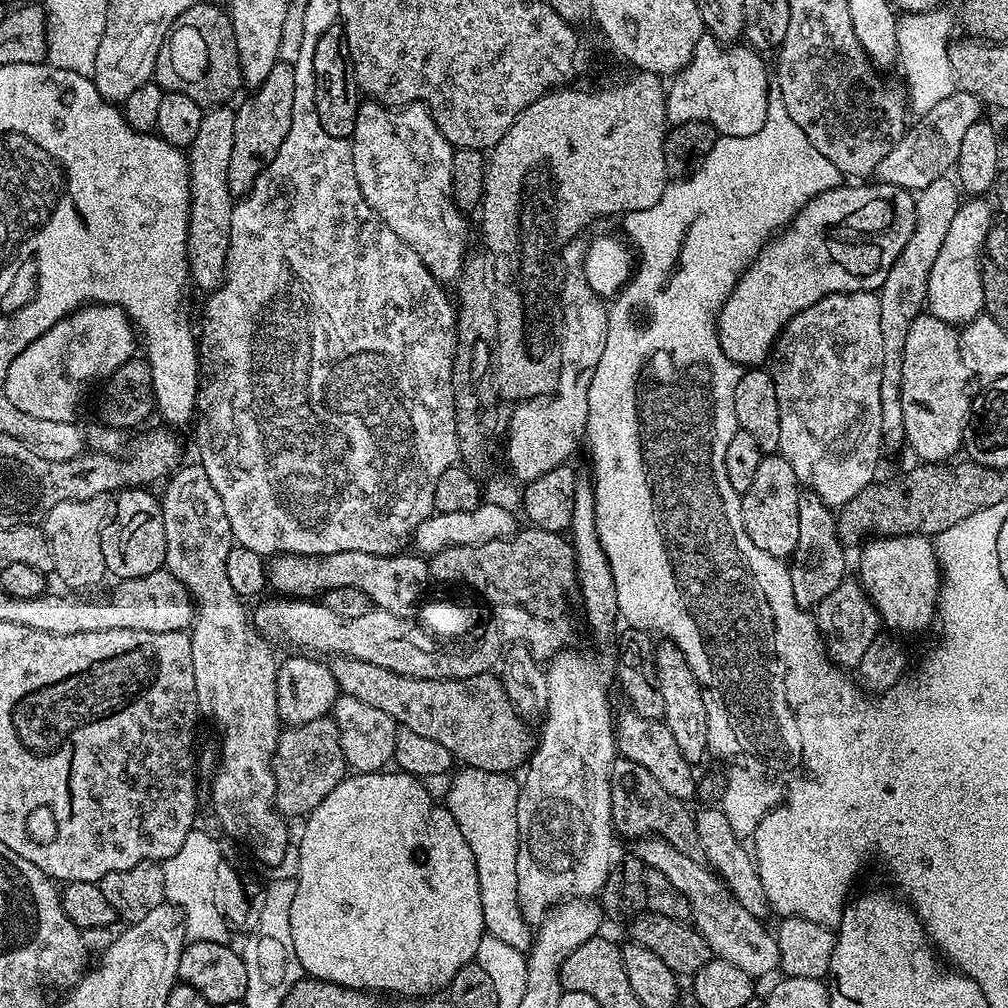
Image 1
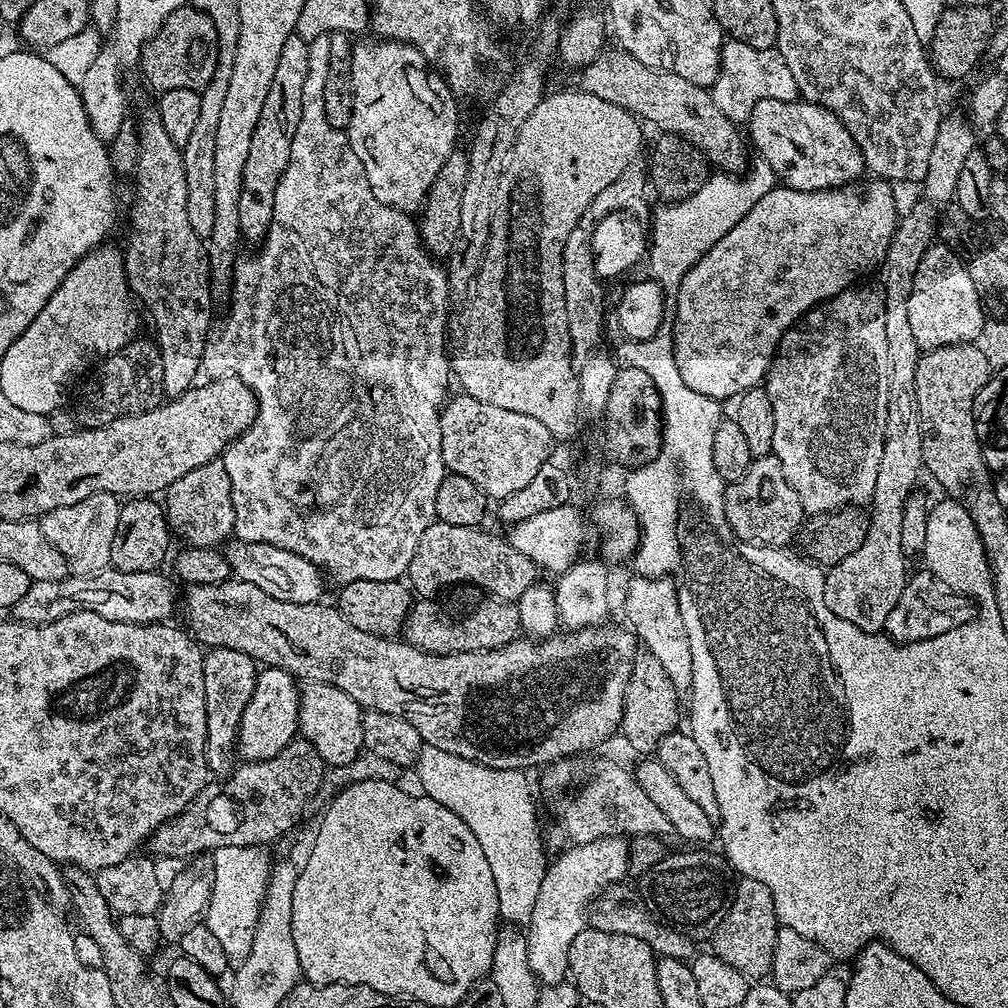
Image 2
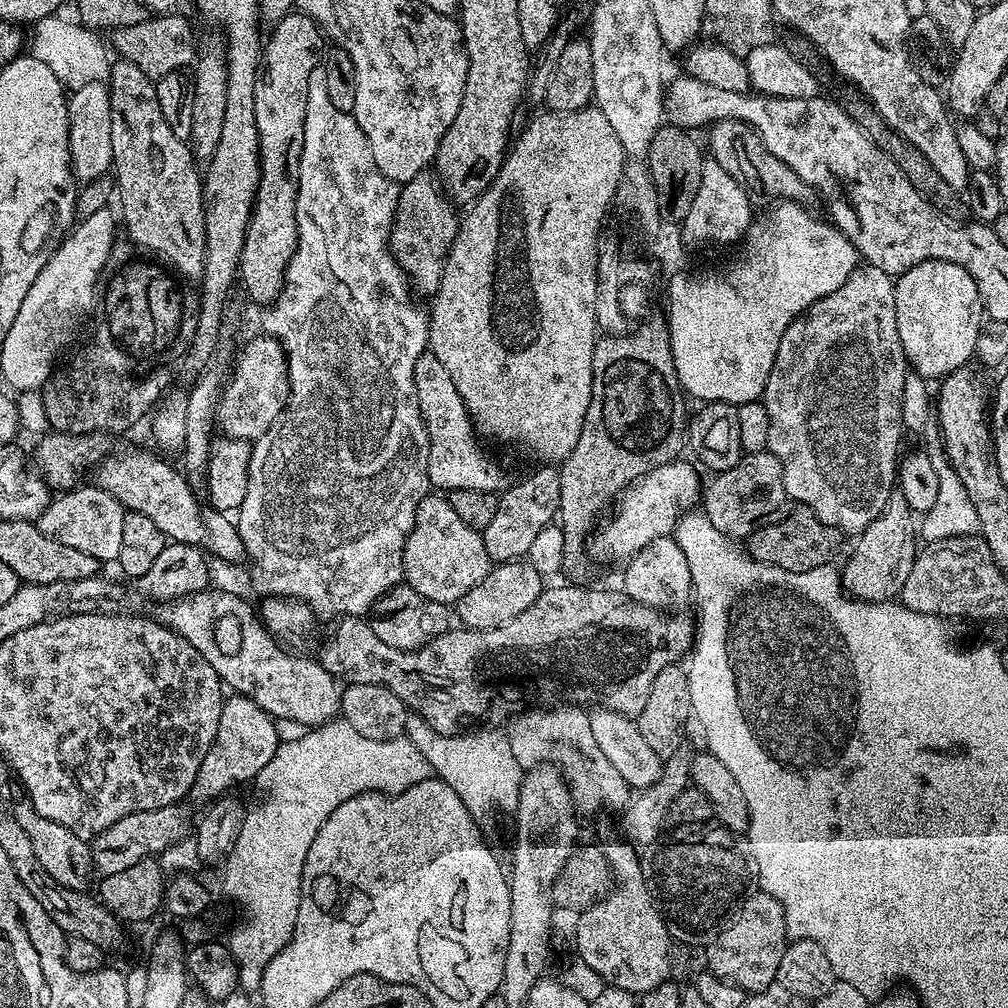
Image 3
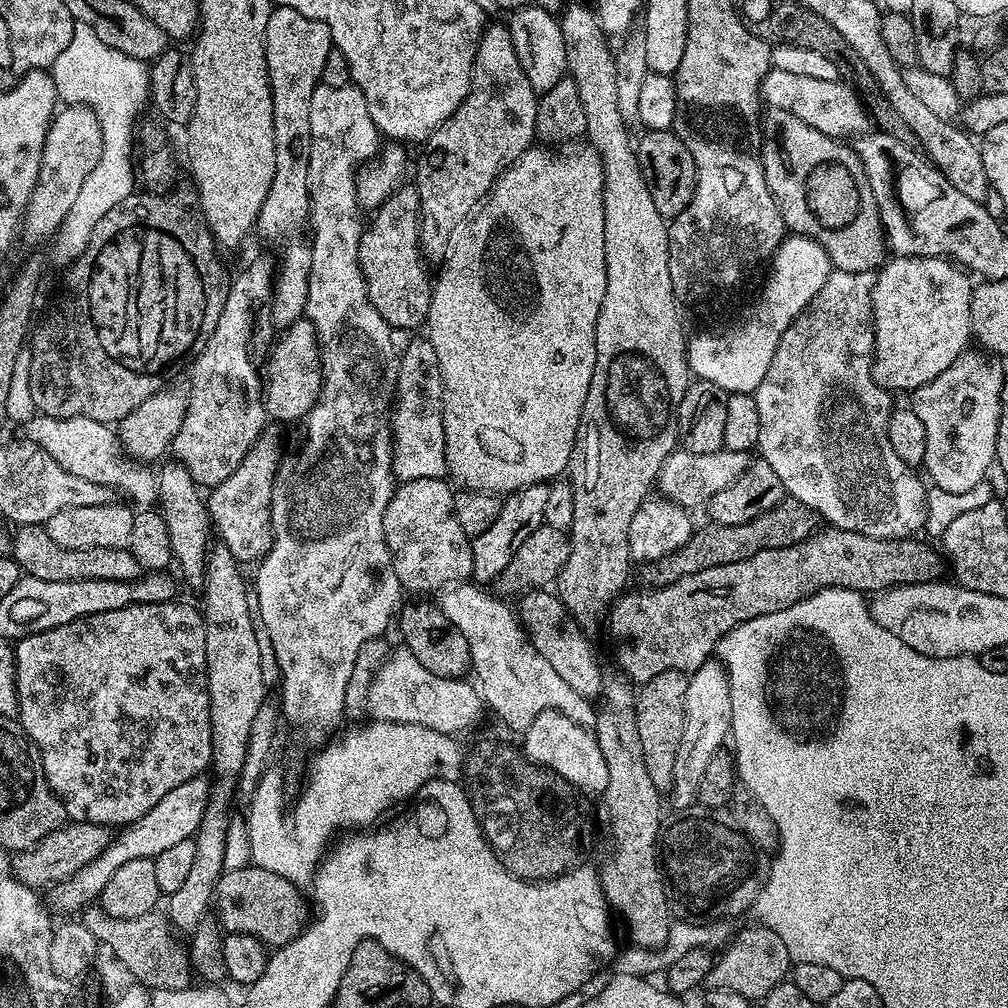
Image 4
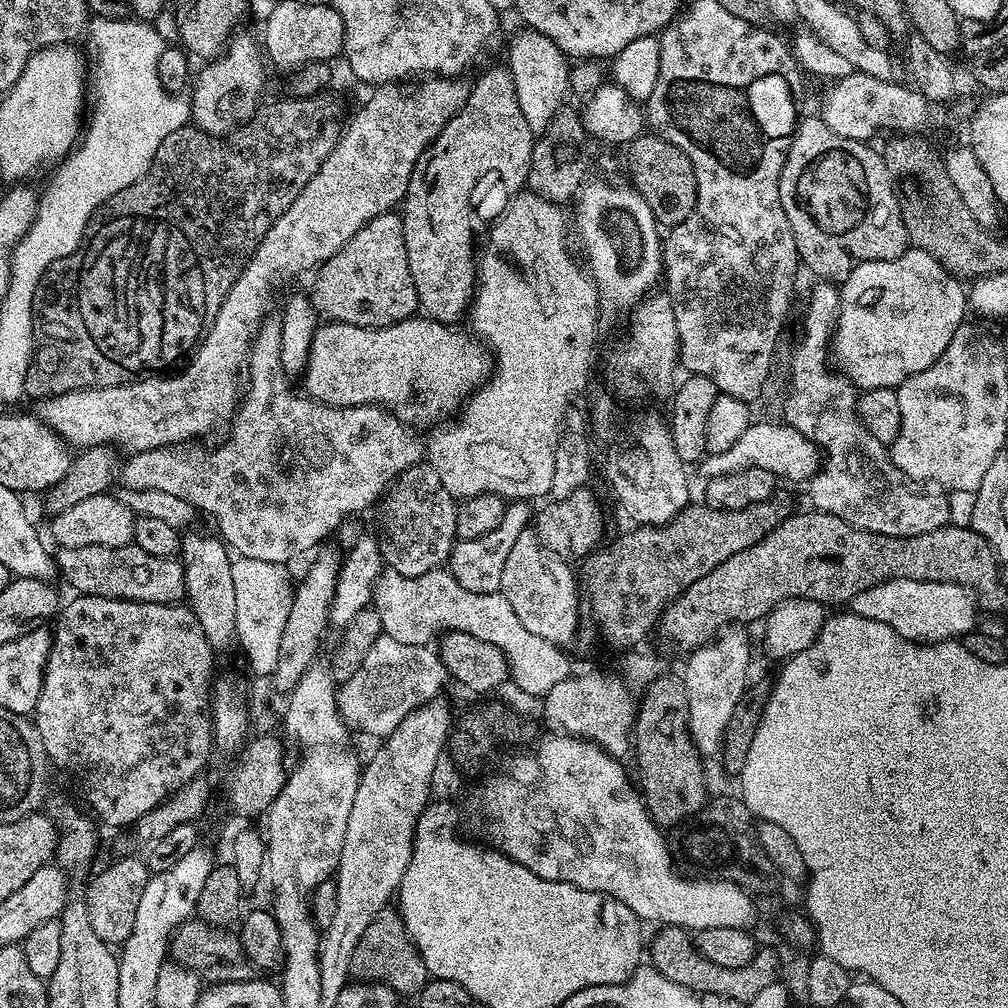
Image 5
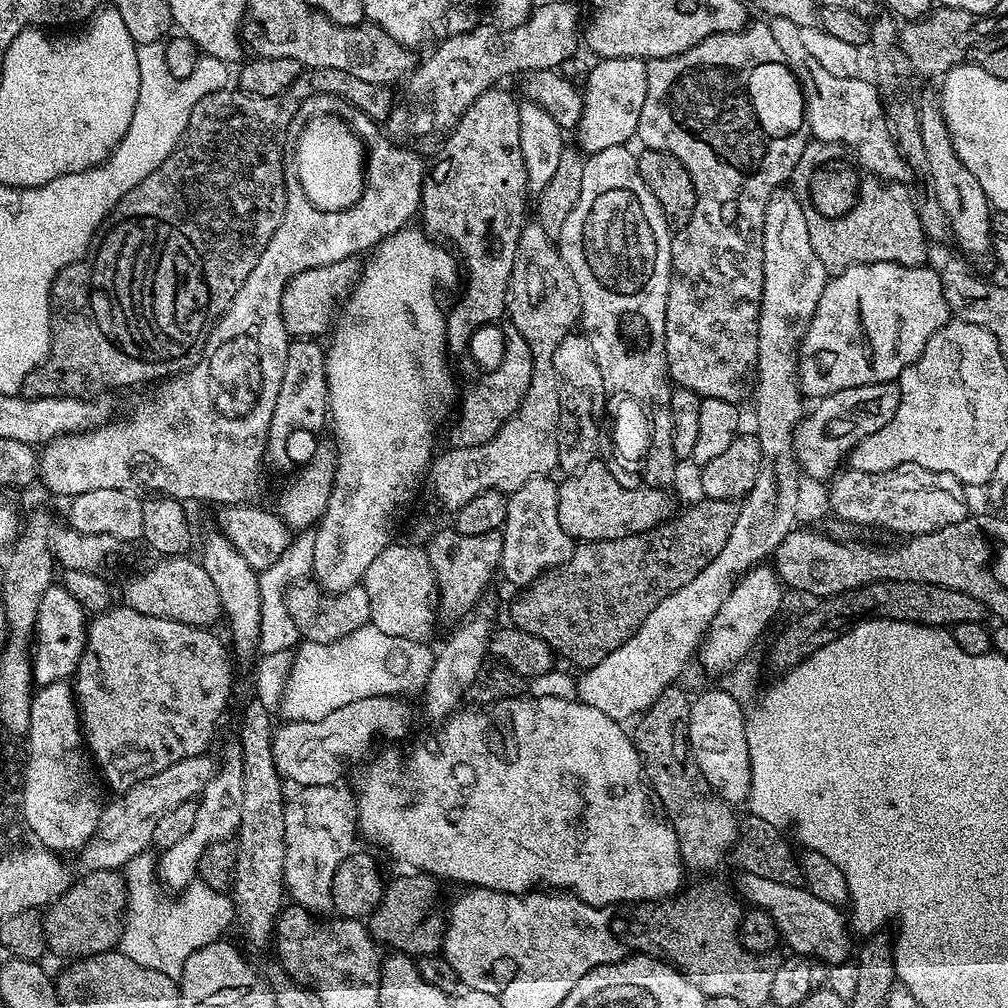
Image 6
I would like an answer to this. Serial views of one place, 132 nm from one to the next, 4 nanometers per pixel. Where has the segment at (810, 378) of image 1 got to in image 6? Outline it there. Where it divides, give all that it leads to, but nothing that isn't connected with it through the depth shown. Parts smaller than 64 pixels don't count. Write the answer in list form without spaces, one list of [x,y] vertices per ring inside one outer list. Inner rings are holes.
[[[905,466],[886,470],[882,474],[844,470],[831,484],[828,504],[838,519],[849,520],[852,524],[873,524],[888,532],[904,532],[900,534],[905,537],[933,532],[942,526],[962,522],[970,515],[964,497],[964,485],[950,474],[931,472],[925,468]]]

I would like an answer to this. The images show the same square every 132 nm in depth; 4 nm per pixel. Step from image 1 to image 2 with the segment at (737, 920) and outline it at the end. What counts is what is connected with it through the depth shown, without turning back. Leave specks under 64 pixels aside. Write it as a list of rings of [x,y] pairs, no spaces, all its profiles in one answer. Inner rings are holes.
[[[600,764],[592,772],[585,788],[576,792],[576,800],[562,796],[556,806],[560,824],[573,845],[596,841],[610,836],[654,836],[665,837],[672,832],[670,822],[650,802],[650,798],[636,784],[635,775],[620,764]]]

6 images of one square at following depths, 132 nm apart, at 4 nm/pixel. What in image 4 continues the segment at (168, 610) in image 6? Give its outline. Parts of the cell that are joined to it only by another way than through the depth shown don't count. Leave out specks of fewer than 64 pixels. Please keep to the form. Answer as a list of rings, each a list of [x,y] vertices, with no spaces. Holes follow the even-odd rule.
[[[22,524],[12,536],[10,555],[18,562],[21,573],[42,578],[46,582],[74,582],[75,580],[137,580],[142,575],[138,561],[128,553],[127,548],[91,548],[70,550],[58,546],[54,538],[41,525]]]

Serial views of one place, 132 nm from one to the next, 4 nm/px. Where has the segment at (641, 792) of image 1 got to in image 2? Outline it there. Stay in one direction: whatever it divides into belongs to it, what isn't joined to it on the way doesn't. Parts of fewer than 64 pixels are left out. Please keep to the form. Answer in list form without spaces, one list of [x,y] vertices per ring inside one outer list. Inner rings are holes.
[[[745,876],[734,884],[734,895],[724,913],[722,922],[710,937],[711,955],[722,958],[729,966],[734,966],[738,974],[756,982],[767,977],[772,971],[774,962],[774,942],[778,938],[781,925],[776,918],[774,898],[770,890],[754,878]]]

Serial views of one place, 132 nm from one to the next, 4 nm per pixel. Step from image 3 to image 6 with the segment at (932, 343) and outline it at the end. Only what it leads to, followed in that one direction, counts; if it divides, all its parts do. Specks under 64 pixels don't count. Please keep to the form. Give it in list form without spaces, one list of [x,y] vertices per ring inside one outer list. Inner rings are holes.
[[[894,262],[851,264],[845,272],[829,279],[810,326],[800,339],[798,379],[805,397],[821,398],[851,387],[899,381],[902,370],[916,363],[926,342],[950,320],[941,273],[928,267],[915,268]]]

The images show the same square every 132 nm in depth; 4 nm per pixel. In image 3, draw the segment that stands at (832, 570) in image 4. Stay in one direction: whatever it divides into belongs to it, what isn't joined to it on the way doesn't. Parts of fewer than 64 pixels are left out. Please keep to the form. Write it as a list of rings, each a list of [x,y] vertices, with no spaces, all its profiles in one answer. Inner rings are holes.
[[[560,584],[557,588],[545,587],[540,596],[534,598],[534,603],[526,606],[526,610],[522,610],[522,614],[518,614],[518,618],[510,618],[510,622],[506,622],[506,626],[498,626],[490,630],[460,626],[457,627],[457,632],[449,630],[443,632],[441,636],[435,636],[433,640],[428,641],[426,646],[416,649],[415,652],[407,652],[406,650],[398,650],[394,646],[386,646],[386,642],[382,642],[382,638],[378,638],[378,634],[374,634],[371,623],[367,619],[344,618],[337,623],[340,625],[333,630],[332,637],[325,642],[324,649],[318,653],[318,659],[320,665],[330,675],[335,676],[337,681],[343,682],[345,685],[377,684],[378,686],[386,686],[391,692],[398,694],[398,698],[402,698],[402,702],[407,704],[409,709],[415,710],[431,728],[438,730],[438,734],[443,736],[461,735],[465,730],[479,725],[476,723],[479,720],[486,719],[487,716],[504,716],[507,712],[512,711],[512,713],[515,713],[517,711],[516,703],[520,700],[520,692],[516,687],[519,684],[526,683],[527,680],[533,680],[536,684],[573,684],[574,687],[581,688],[586,695],[597,696],[600,699],[599,703],[603,707],[609,708],[611,712],[638,718],[642,714],[642,706],[654,686],[654,678],[658,678],[658,674],[662,674],[662,670],[666,670],[666,666],[683,661],[694,647],[693,617],[691,615],[689,615],[690,617],[680,615],[684,614],[669,614],[659,608],[646,606],[634,598],[625,596],[623,591],[620,590],[611,592],[608,588],[579,588],[576,584]]]

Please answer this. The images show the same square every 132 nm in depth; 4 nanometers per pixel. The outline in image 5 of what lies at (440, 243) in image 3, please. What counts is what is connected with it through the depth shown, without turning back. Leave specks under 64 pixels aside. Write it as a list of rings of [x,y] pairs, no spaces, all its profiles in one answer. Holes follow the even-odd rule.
[[[395,211],[384,212],[374,217],[368,225],[342,250],[335,252],[329,260],[325,260],[315,273],[316,285],[310,291],[310,299],[317,313],[325,321],[338,324],[357,324],[363,328],[385,328],[417,315],[418,301],[414,290],[414,278],[410,278],[410,262],[406,258],[406,238],[404,237],[404,221]]]

